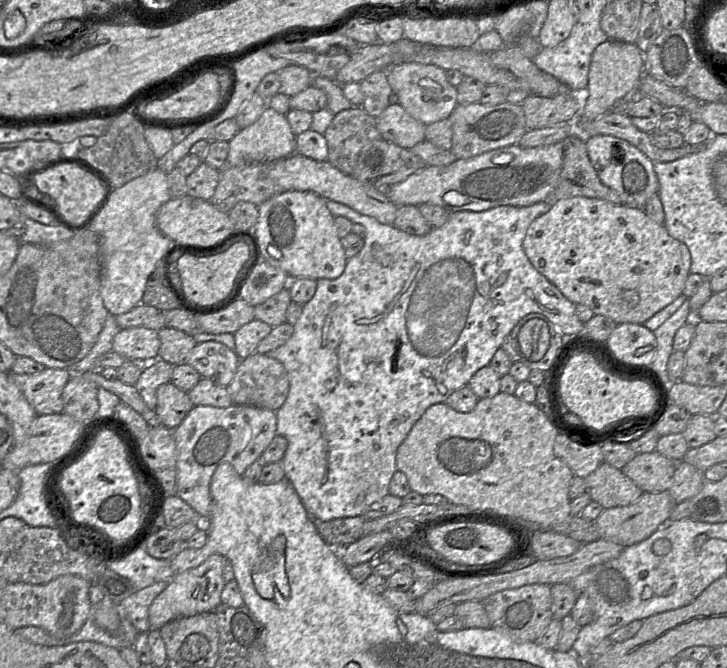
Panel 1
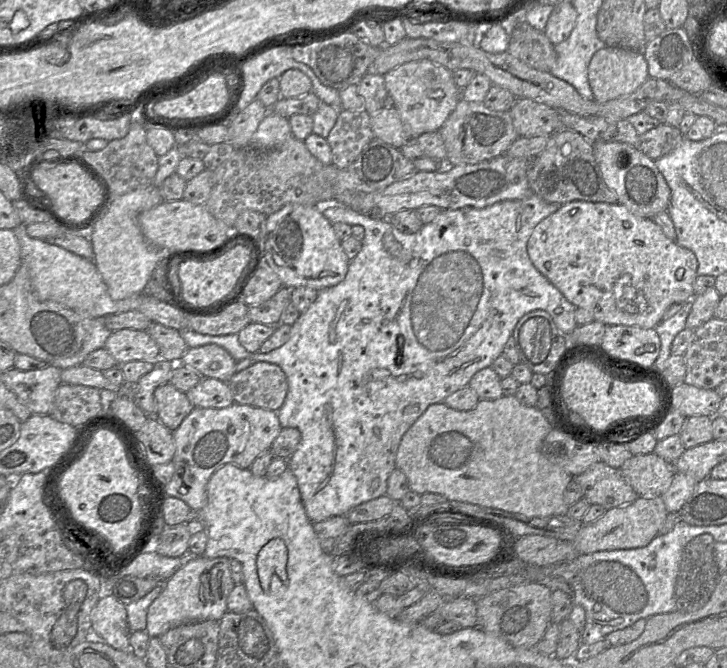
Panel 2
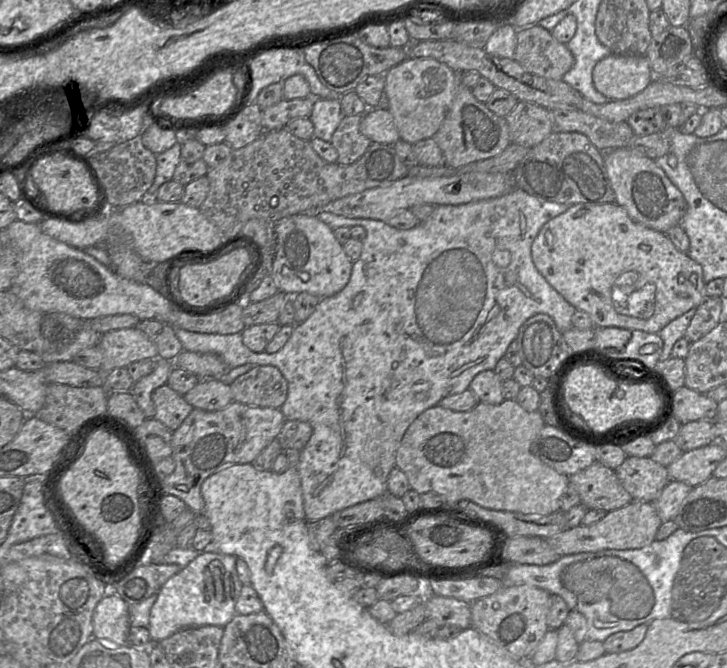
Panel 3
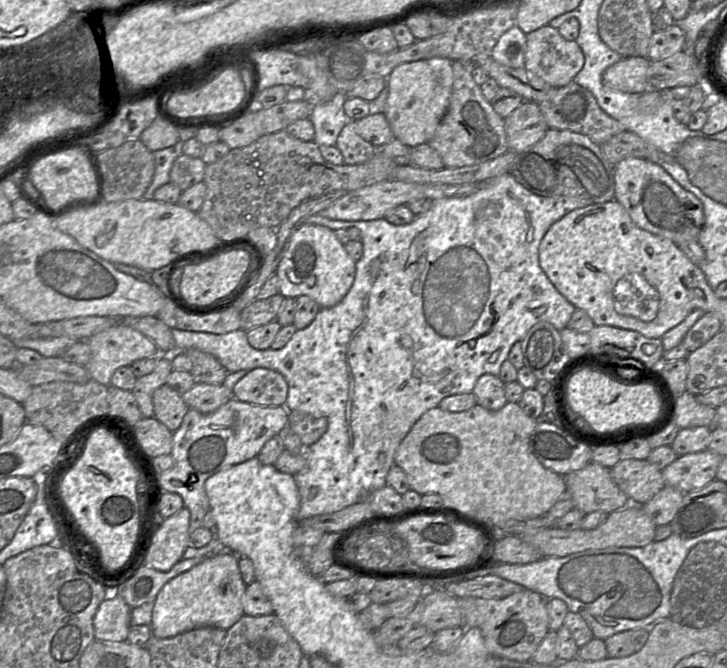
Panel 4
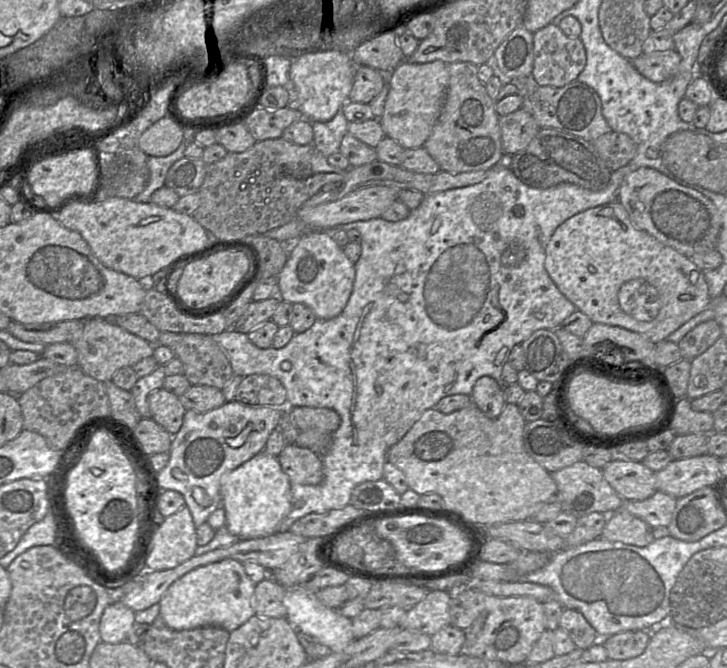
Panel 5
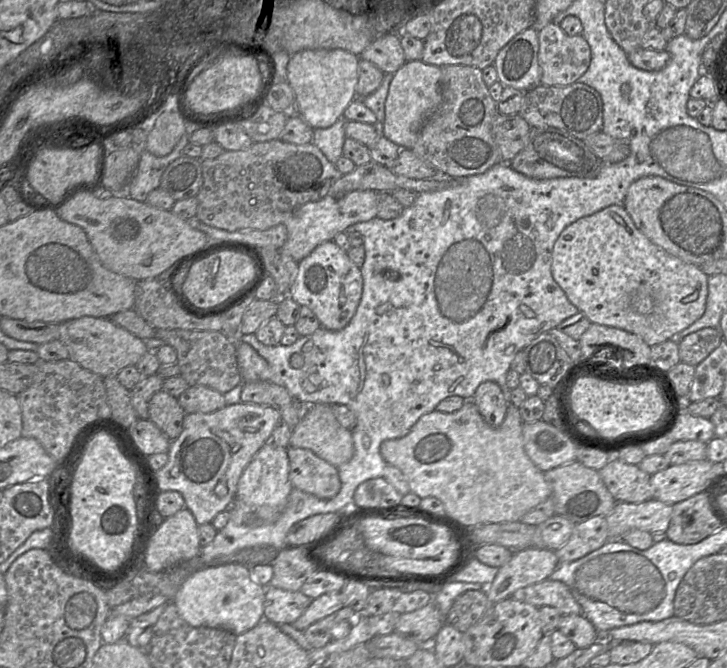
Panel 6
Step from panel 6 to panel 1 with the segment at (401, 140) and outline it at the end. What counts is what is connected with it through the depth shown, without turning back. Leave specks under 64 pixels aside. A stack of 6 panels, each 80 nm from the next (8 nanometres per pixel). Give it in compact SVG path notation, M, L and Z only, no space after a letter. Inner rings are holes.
M415 62L400 63L391 66L387 70L388 82L393 93L398 97L398 103L405 111L417 121L424 125L450 117L457 104L457 89L446 79L446 72L435 65L420 64Z

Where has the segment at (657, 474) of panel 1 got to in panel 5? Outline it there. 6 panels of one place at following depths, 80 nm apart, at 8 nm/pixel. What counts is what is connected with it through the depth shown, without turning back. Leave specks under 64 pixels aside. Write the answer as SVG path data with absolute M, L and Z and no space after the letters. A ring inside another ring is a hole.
M615 457L602 469L610 486L628 501L642 501L657 490L656 473L642 462Z

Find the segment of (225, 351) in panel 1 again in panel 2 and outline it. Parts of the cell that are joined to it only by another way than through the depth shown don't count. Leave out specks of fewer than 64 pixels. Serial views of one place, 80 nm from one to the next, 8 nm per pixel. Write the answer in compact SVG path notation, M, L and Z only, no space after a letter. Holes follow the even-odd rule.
M217 344L188 348L180 363L192 367L202 378L214 378L228 382L236 373L235 359Z

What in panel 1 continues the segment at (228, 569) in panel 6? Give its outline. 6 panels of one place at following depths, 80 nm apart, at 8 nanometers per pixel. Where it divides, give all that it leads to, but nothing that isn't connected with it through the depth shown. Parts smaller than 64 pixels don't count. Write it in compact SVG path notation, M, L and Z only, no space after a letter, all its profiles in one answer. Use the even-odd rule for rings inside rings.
M214 554L199 566L175 574L168 586L153 600L149 607L150 630L159 630L168 622L180 617L214 612L222 603L221 593L226 585L223 578L223 562L223 556Z

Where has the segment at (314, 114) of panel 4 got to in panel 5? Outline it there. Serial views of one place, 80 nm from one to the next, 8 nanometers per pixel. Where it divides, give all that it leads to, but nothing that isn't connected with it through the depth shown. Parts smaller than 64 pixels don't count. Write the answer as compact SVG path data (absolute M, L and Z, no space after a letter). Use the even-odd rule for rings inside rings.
M343 107L339 108L336 115L327 122L311 122L317 149L328 157L340 150L343 137L348 133L349 121L344 115Z

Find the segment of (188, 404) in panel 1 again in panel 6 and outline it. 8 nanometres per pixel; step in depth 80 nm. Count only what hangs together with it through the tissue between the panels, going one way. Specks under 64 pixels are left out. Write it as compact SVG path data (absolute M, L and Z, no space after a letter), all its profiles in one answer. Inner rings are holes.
M164 390L154 393L148 402L149 419L163 431L171 441L182 432L185 412L178 399Z

